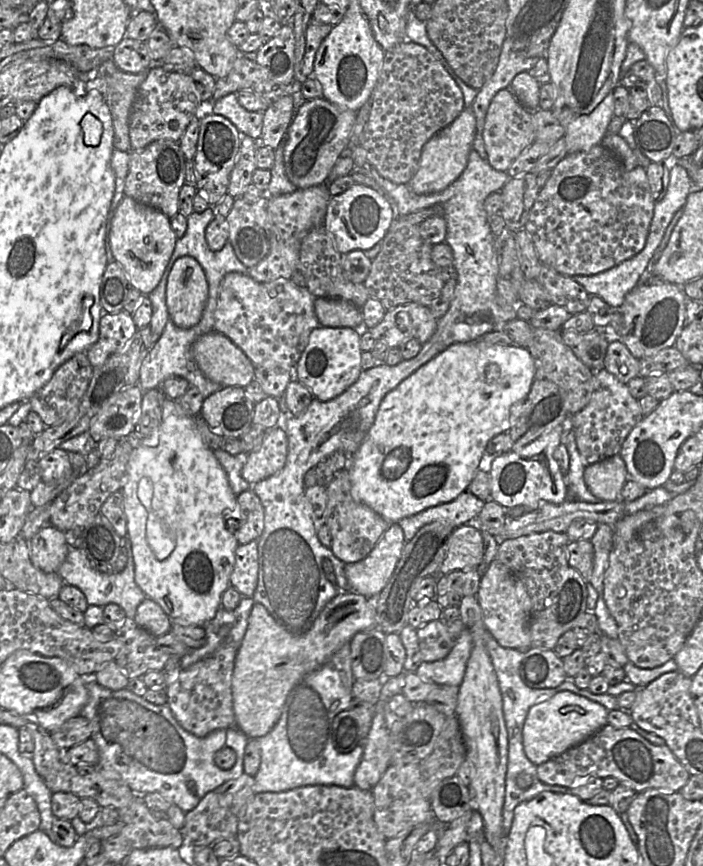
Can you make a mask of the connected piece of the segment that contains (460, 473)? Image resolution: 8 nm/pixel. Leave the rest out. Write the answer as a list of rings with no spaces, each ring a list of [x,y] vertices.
[[[478,339],[453,343],[448,346],[400,382],[382,399],[374,422],[365,439],[350,458],[346,457],[343,469],[347,469],[349,472],[353,499],[366,504],[390,523],[397,523],[404,517],[412,516],[429,507],[454,500],[467,488],[478,470],[480,459],[485,452],[488,441],[495,435],[510,428],[510,407],[527,396],[534,381],[534,374],[535,364],[533,357],[526,347],[488,344]]]

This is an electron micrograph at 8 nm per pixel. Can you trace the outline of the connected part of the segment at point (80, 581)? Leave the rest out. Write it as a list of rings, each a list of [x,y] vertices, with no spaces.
[[[128,536],[123,537],[123,540],[127,546],[128,562],[125,569],[120,573],[101,573],[90,564],[85,551],[82,548],[74,548],[72,546],[68,546],[66,559],[58,568],[57,573],[65,584],[79,588],[85,595],[89,605],[104,607],[107,604],[114,603],[123,608],[127,617],[133,619],[137,607],[147,596],[135,582],[131,541]]]

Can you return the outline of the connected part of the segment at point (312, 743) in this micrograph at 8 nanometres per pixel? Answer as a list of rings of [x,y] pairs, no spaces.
[[[345,643],[337,652],[335,652],[331,658],[323,664],[320,668],[306,674],[291,690],[289,693],[286,702],[284,704],[281,716],[273,729],[263,737],[256,738],[260,747],[260,768],[257,774],[254,776],[254,792],[282,792],[286,790],[291,790],[294,788],[308,786],[308,785],[336,785],[340,787],[353,787],[354,786],[354,772],[359,764],[362,754],[363,747],[359,746],[360,743],[348,753],[339,753],[333,745],[333,736],[332,736],[332,721],[334,717],[341,711],[347,710],[349,704],[353,698],[352,696],[352,687],[354,683],[354,676],[351,670],[351,657],[350,657],[350,643]]]

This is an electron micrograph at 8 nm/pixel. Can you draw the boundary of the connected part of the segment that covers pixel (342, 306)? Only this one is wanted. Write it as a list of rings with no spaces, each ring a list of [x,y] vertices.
[[[316,297],[314,310],[320,326],[351,327],[361,335],[368,329],[363,322],[361,309],[348,300]]]

